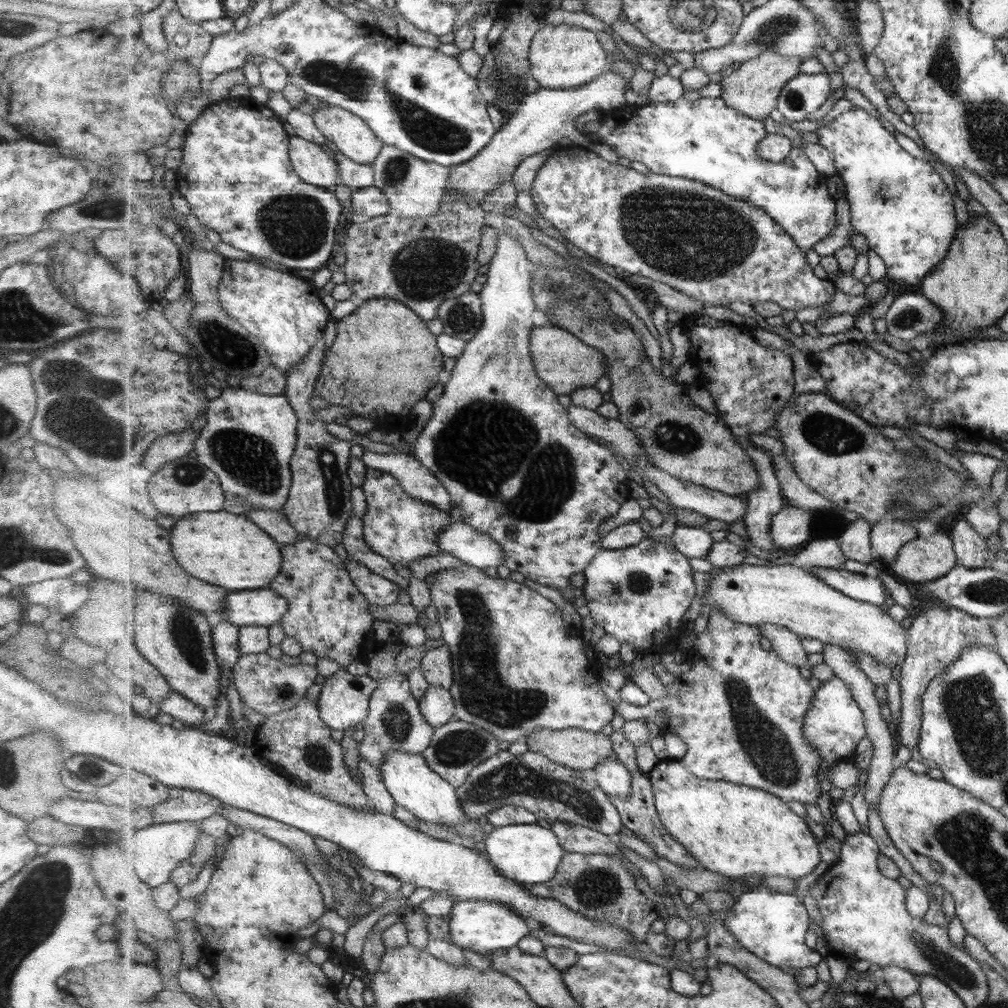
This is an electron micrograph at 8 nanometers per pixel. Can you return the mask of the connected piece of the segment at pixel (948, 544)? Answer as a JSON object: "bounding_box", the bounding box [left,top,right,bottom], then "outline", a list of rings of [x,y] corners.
{"bounding_box":[888,529,958,584],"outline":[[[928,529],[900,550],[900,555],[888,564],[888,571],[909,582],[923,584],[945,576],[958,562],[952,536]]]}

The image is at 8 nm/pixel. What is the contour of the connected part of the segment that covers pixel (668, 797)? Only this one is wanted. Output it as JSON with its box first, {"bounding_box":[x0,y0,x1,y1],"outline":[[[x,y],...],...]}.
{"bounding_box":[648,759,823,880],"outline":[[[679,759],[657,762],[648,776],[652,780],[661,823],[665,825],[669,835],[679,841],[689,851],[689,855],[695,857],[706,870],[729,879],[757,875],[763,878],[779,876],[797,880],[823,868],[819,841],[815,834],[809,830],[807,822],[797,816],[781,797],[743,784],[702,779],[693,774]]]}

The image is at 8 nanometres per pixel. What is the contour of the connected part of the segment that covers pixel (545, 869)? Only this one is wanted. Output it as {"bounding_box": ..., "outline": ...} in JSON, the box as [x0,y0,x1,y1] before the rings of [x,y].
{"bounding_box":[485,824,568,886],"outline":[[[513,824],[494,828],[485,844],[485,853],[489,855],[489,861],[499,869],[499,873],[525,886],[553,880],[559,871],[561,861],[568,854],[561,847],[556,832],[539,824]]]}

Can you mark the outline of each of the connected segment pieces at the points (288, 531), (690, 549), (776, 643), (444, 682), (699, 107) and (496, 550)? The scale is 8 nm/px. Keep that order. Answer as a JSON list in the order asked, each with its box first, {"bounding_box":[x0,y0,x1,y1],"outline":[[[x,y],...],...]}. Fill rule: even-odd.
[{"bounding_box":[245,509,302,544],"outline":[[[253,509],[245,516],[253,520],[259,528],[265,528],[265,532],[269,532],[269,536],[273,536],[273,540],[279,543],[295,544],[302,537],[282,511]]]},{"bounding_box":[672,524,713,558],"outline":[[[678,524],[672,534],[672,542],[679,552],[690,558],[707,558],[713,546],[709,530]]]},{"bounding_box":[757,623,808,672],"outline":[[[763,623],[757,627],[762,635],[771,642],[772,650],[777,652],[780,657],[788,661],[789,664],[797,665],[805,672],[808,670],[808,653],[805,652],[805,648],[801,644],[803,637],[780,624]]]},{"bounding_box":[421,645,454,690],"outline":[[[447,645],[426,650],[421,670],[429,685],[450,690],[454,683],[452,652]]]},{"bounding_box":[588,96,837,251],"outline":[[[720,96],[700,97],[692,102],[681,97],[669,103],[650,102],[643,106],[627,104],[613,109],[600,124],[597,132],[588,132],[593,142],[608,144],[617,156],[642,162],[655,174],[698,180],[729,196],[757,205],[768,212],[804,251],[813,250],[815,244],[827,238],[837,226],[837,203],[827,190],[827,176],[819,172],[802,147],[795,146],[785,162],[767,162],[757,154],[757,145],[767,136],[763,121],[733,110]]]},{"bounding_box":[440,521,506,568],"outline":[[[465,521],[452,522],[440,534],[442,552],[453,554],[463,562],[477,568],[506,564],[506,552],[490,534],[477,530]]]}]

